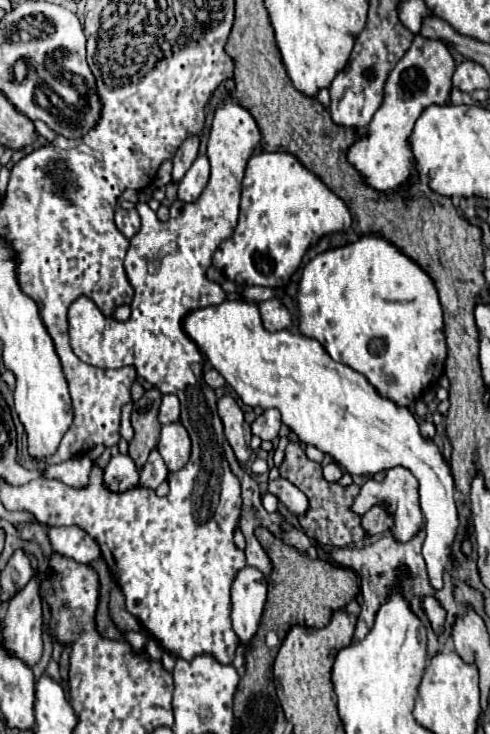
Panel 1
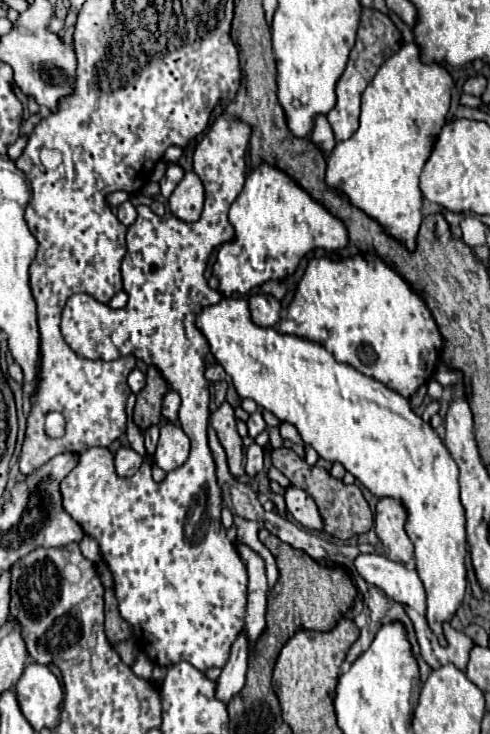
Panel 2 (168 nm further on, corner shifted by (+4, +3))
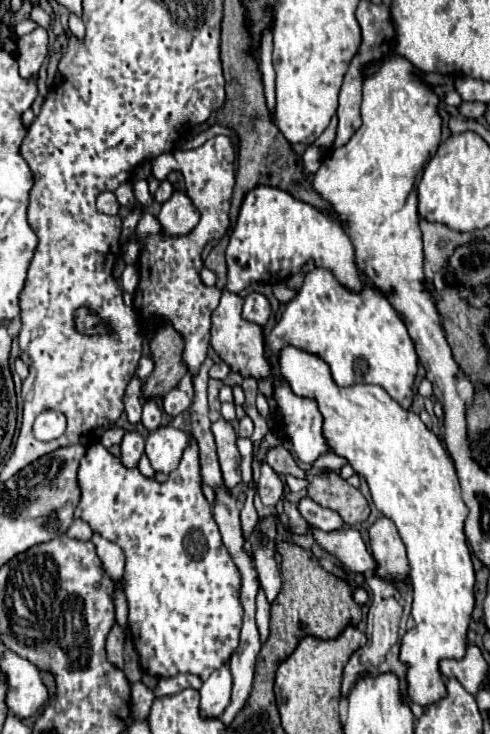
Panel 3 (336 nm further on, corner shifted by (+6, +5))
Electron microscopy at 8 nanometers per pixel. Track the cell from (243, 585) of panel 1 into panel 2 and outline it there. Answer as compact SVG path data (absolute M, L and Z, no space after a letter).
M241 633L231 647L231 657L227 665L221 669L221 675L215 681L215 697L223 703L231 701L243 689L245 673L247 673L247 639L245 633Z

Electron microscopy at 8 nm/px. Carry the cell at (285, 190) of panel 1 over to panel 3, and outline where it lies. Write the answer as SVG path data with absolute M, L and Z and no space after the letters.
M271 185L253 187L241 203L233 233L229 237L225 289L239 293L257 281L281 283L289 275L297 273L309 259L313 259L317 267L333 271L339 283L347 289L361 289L353 243L337 219L321 213L313 205L305 205L303 201L289 197L283 189L273 189Z

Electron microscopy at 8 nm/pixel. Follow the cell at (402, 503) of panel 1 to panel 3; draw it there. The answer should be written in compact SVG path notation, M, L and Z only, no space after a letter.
M387 517L377 519L369 529L369 537L371 537L371 553L379 563L377 577L385 581L407 579L409 563L405 543L401 541L393 521L389 521Z

